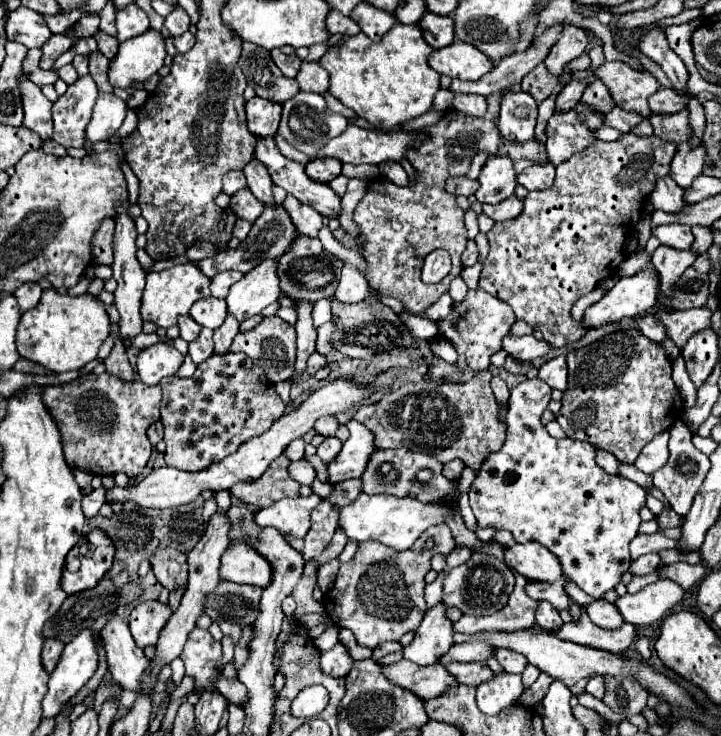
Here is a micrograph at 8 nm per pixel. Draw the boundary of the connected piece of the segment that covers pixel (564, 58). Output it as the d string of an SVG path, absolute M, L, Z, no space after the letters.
M564 24L558 42L552 46L552 50L548 52L544 64L548 66L548 70L556 76L560 76L562 68L566 62L578 58L584 50L586 50L586 32L574 24Z

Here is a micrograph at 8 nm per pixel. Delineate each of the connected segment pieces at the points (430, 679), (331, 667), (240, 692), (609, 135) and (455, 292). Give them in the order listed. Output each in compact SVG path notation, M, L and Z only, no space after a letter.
M400 660L390 666L382 666L386 678L416 696L428 700L428 698L438 698L444 694L444 690L450 690L452 686L458 686L456 678L448 674L448 670L440 664L436 666L416 666L414 662Z
M338 642L332 650L322 652L322 656L320 656L320 666L322 666L322 670L324 670L326 674L336 676L336 678L346 676L352 664L354 664L354 658L350 656L348 648L342 646L340 642Z
M226 676L220 678L218 682L218 690L232 702L232 704L238 704L238 706L244 706L244 700L246 700L246 686L238 680L228 680Z
M601 126L596 132L594 132L594 136L596 136L598 140L608 142L618 140L622 135L622 132L608 126Z
M456 276L456 278L452 280L452 284L450 284L450 296L452 296L454 300L460 300L460 298L464 298L466 292L468 292L468 286L464 284L464 280L462 280L460 276Z

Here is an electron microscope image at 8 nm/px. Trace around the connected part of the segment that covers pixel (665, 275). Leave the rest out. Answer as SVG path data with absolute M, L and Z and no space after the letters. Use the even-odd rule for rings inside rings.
M660 246L654 254L652 254L652 262L656 266L656 270L660 272L660 280L662 280L662 294L670 300L674 296L674 286L680 280L680 276L684 274L686 268L692 266L692 262L698 258L696 252L692 250L676 250L670 246Z

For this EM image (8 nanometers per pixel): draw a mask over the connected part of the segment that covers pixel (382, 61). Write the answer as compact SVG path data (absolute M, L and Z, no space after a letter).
M396 22L380 42L372 42L360 32L332 46L318 62L330 74L332 96L352 108L360 118L368 120L374 128L390 130L432 108L434 96L440 90L440 74L428 66L432 52L418 24Z

